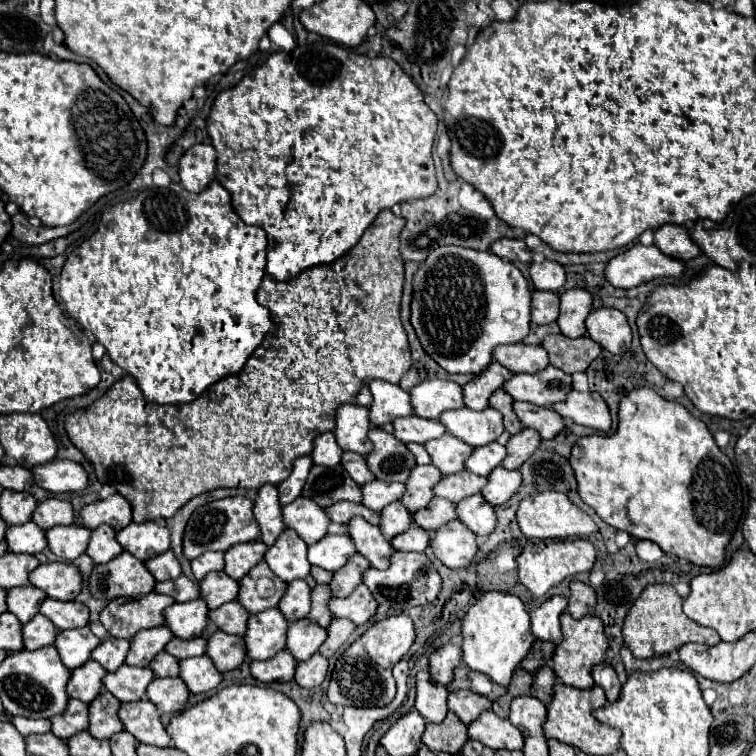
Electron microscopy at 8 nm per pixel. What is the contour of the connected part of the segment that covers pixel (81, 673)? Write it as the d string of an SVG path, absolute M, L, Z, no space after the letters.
M87 660L87 664L71 670L71 676L67 682L67 696L89 704L89 700L93 700L99 694L101 680L105 674L107 672L99 668L97 662Z

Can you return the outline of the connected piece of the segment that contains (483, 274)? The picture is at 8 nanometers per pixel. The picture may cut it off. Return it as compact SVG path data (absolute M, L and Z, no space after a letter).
M459 246L435 248L419 270L413 274L413 296L411 296L411 326L423 346L423 350L451 374L479 374L483 372L493 356L493 348L499 344L521 342L529 334L531 326L531 292L523 274L507 260Z

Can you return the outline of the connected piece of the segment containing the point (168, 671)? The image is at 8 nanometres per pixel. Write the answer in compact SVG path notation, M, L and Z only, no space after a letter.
M159 652L155 660L151 660L149 668L155 672L155 676L179 676L179 660L175 656L169 656L167 652Z

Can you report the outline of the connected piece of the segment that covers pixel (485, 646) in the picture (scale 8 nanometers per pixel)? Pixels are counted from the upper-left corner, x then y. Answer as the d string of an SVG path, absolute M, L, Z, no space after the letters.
M485 592L473 606L469 606L467 614L461 618L461 636L463 662L501 686L509 684L513 670L525 658L535 640L523 602L507 592Z

